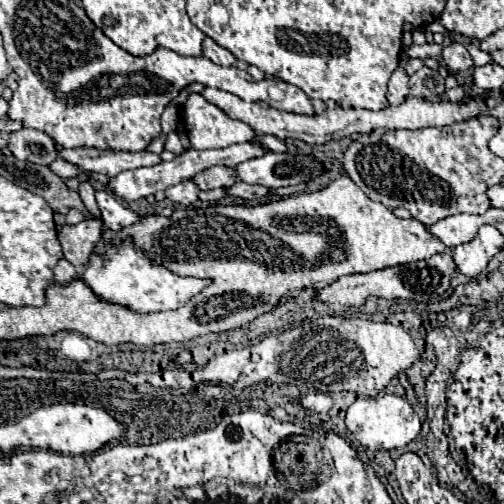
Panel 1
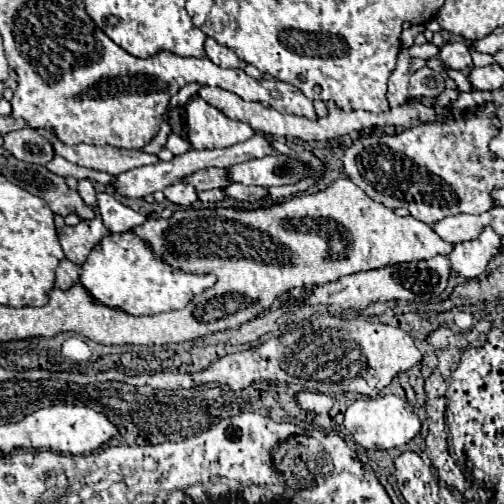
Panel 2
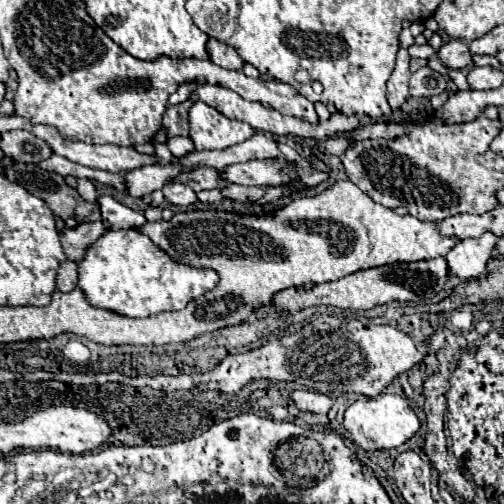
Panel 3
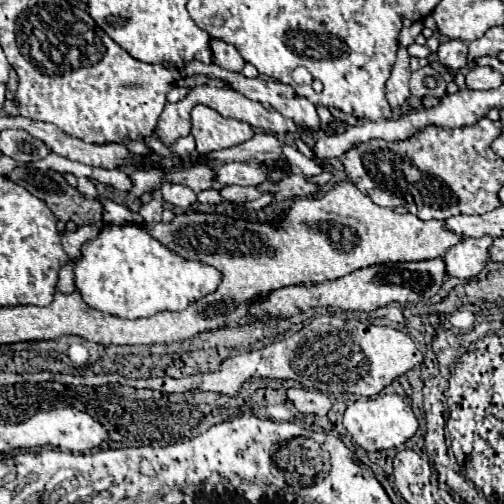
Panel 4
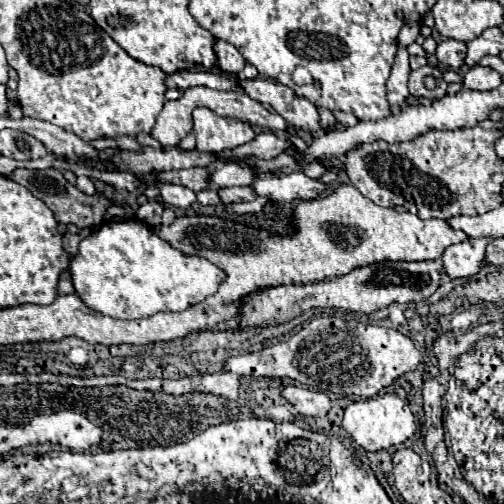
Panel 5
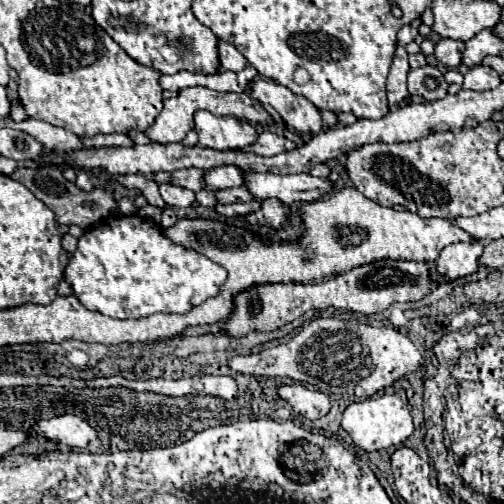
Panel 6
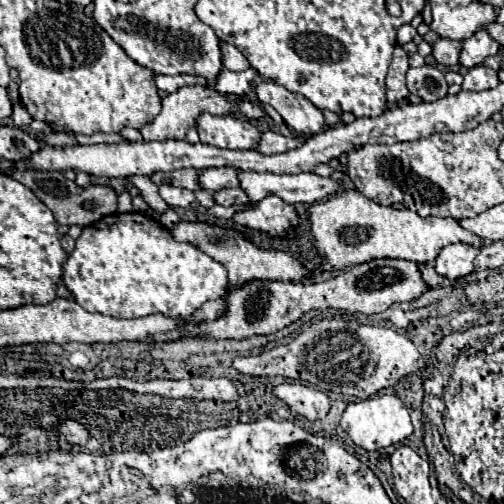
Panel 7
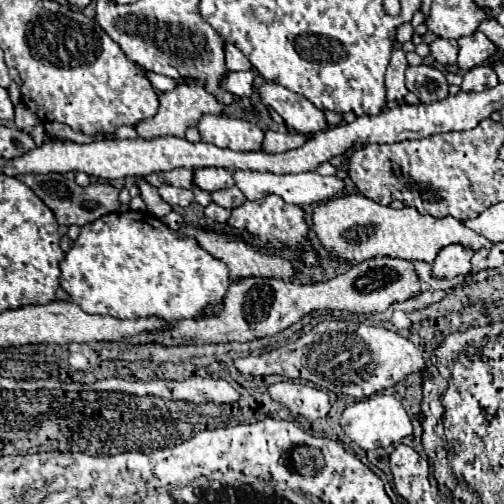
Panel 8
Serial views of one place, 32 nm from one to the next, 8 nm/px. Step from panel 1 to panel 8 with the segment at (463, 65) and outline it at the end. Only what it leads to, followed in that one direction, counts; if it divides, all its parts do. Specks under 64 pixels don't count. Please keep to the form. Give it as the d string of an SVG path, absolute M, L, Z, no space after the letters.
M436 38L436 40L430 44L430 54L432 54L434 60L440 62L440 64L454 64L454 62L456 62L456 52L458 52L458 42L456 42L456 40Z

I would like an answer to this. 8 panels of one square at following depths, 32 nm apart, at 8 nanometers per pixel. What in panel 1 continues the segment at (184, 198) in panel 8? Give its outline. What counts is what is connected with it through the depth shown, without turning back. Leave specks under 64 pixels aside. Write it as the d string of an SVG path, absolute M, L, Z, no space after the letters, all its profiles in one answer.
M184 180L184 182L180 182L176 186L170 186L170 188L164 190L166 198L172 200L174 204L180 204L180 206L192 206L198 200L198 192L200 190L190 180Z

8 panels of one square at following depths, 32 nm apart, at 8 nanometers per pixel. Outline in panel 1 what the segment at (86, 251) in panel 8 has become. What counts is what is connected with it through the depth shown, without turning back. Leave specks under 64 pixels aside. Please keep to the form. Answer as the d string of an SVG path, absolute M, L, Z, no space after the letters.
M126 238L122 244L106 244L104 252L92 252L90 260L82 274L84 284L102 300L110 304L120 304L130 308L132 312L162 312L184 306L192 296L196 296L202 288L206 288L210 278L188 278L170 272L166 266L154 264L142 248L134 244L132 238Z

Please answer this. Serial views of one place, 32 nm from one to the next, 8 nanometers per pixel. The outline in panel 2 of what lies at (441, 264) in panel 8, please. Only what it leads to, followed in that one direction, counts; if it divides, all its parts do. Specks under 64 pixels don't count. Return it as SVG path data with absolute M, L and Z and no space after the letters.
M484 228L484 232L476 240L466 240L454 246L448 254L452 270L462 278L476 278L486 270L486 264L492 256L496 256L496 244L500 244L500 236L492 232L492 228Z

